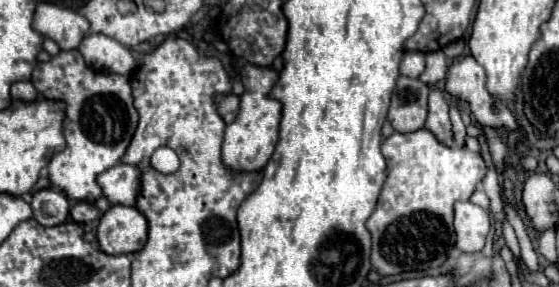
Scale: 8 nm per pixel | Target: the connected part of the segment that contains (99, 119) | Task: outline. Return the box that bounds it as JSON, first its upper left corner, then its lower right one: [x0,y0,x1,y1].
[33,50,137,202]

